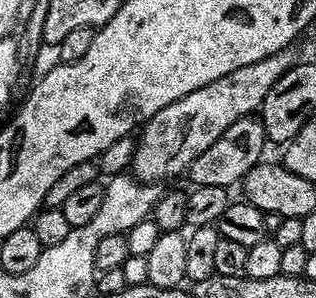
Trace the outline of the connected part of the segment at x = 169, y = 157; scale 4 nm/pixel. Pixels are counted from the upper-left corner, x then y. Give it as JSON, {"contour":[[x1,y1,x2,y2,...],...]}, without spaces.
{"contour":[[289,45,262,61,254,61,254,65,242,65,242,69,226,73,226,77,218,77,218,81,202,85,202,89,194,89,194,93,154,113,154,117,143,124,136,152,132,155,131,170,135,178,156,185,161,182,159,179,183,176,198,153,202,153,202,149,210,149,210,145,214,145,214,141,218,141,218,137,222,137,222,133,226,133,234,121,259,112,266,93,270,93,275,83,296,66,296,49]]}

